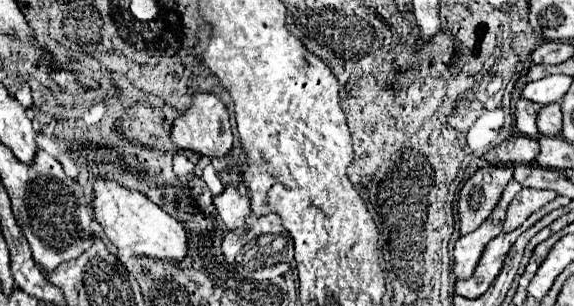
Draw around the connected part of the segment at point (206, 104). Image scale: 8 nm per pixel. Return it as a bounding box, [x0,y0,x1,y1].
[171,93,233,157]

